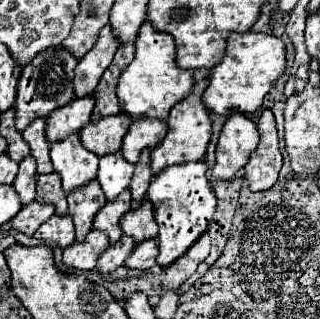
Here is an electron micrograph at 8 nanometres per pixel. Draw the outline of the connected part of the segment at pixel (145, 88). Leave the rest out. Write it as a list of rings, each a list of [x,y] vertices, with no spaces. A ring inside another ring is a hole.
[[[145,21],[135,39],[135,59],[123,69],[117,85],[117,97],[121,101],[123,111],[131,119],[153,117],[165,121],[175,103],[183,101],[193,87],[193,71],[179,69],[175,63],[175,41],[169,33],[161,33],[153,29],[149,21]]]

